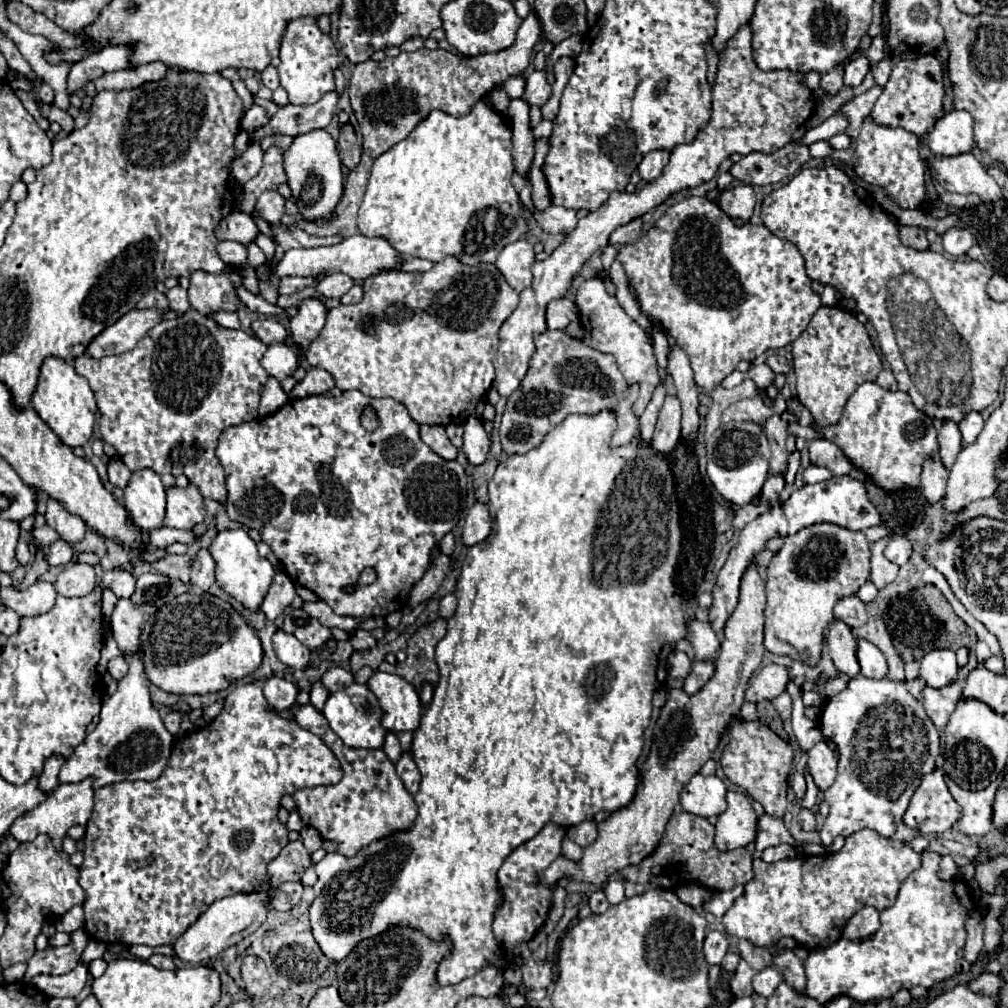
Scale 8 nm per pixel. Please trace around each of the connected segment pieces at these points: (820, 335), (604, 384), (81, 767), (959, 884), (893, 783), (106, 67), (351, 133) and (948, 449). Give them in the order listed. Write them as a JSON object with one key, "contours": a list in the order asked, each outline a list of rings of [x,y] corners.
{"contours":[[[[821,306],[803,334],[793,342],[793,368],[799,402],[809,408],[817,424],[829,426],[839,422],[855,388],[864,382],[876,381],[879,370],[883,370],[883,362],[877,356],[865,326],[855,316],[837,306]]],[[[547,330],[535,338],[535,346],[537,352],[529,362],[529,372],[519,390],[507,398],[507,410],[501,418],[499,434],[505,454],[527,454],[537,448],[569,414],[597,414],[601,410],[615,412],[617,430],[611,448],[625,446],[639,436],[639,416],[631,410],[637,400],[637,388],[625,382],[611,354],[593,350],[583,344],[583,340],[567,336],[563,330]]],[[[133,654],[125,658],[129,662],[127,676],[119,682],[117,692],[103,704],[101,722],[61,766],[59,784],[73,784],[93,776],[93,788],[101,788],[121,780],[155,780],[165,770],[173,748],[173,736],[167,732],[159,712],[151,704],[141,656]]],[[[931,850],[921,852],[921,866],[903,882],[895,904],[880,912],[881,928],[865,940],[841,938],[835,944],[809,952],[805,960],[807,990],[805,994],[821,1006],[845,994],[859,1004],[879,1004],[901,988],[931,988],[955,974],[955,964],[963,958],[967,940],[965,918],[975,906],[969,884],[961,878],[945,882],[937,876],[941,856]]],[[[859,674],[857,678],[849,680],[843,692],[827,700],[821,714],[821,732],[839,746],[839,774],[833,786],[823,792],[823,798],[831,806],[829,816],[825,818],[825,824],[819,832],[823,846],[829,846],[835,836],[849,836],[863,828],[871,828],[881,836],[895,834],[911,796],[919,788],[923,776],[935,770],[935,758],[939,756],[939,732],[923,710],[921,690],[923,682],[919,680],[871,680]]],[[[105,46],[99,52],[85,56],[83,60],[75,62],[67,76],[67,92],[75,94],[87,82],[93,82],[103,72],[125,70],[131,68],[131,48],[129,46]]],[[[349,122],[339,130],[337,148],[339,148],[339,154],[341,154],[343,166],[347,166],[351,170],[351,168],[355,168],[359,164],[361,146],[359,146],[357,136],[355,136],[355,130],[353,130],[353,126]]],[[[945,422],[941,432],[939,432],[939,456],[941,456],[941,462],[943,466],[949,470],[953,464],[955,464],[955,458],[959,454],[959,450],[963,448],[961,444],[961,434],[959,434],[959,426],[955,422]]]]}

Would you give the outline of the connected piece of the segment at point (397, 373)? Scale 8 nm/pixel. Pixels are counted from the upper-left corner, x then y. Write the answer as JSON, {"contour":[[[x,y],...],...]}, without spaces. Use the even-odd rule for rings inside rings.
{"contour":[[[451,256],[443,258],[441,262],[437,262],[429,272],[387,272],[387,274],[375,274],[375,278],[367,278],[361,286],[363,286],[363,300],[359,304],[337,306],[333,310],[329,310],[321,334],[305,350],[307,362],[311,366],[327,370],[335,378],[335,386],[339,390],[361,390],[369,398],[389,396],[389,398],[395,398],[395,400],[403,402],[407,406],[411,418],[417,424],[441,424],[441,426],[463,424],[469,416],[475,414],[477,402],[485,396],[485,392],[489,390],[491,382],[495,380],[493,360],[495,360],[497,342],[499,342],[497,332],[499,332],[501,324],[511,316],[515,306],[519,304],[519,294],[507,284],[503,274],[493,264],[485,264],[483,262],[479,266],[463,266],[463,262],[459,262],[457,258],[451,258]]]}

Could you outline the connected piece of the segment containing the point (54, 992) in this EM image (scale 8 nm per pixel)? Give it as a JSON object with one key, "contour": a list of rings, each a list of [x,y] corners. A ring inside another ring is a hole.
{"contour":[[[79,964],[71,974],[63,976],[51,976],[51,974],[37,974],[31,978],[31,982],[45,994],[45,996],[57,996],[57,998],[75,998],[87,980],[87,964]]]}

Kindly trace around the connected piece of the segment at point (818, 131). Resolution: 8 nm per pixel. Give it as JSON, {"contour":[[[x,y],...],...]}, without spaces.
{"contour":[[[833,114],[833,116],[831,116],[829,120],[825,120],[823,124],[811,128],[799,142],[809,146],[809,144],[819,142],[819,140],[829,140],[829,138],[833,138],[835,134],[845,132],[845,128],[847,128],[847,118],[845,118],[843,114]]]}

